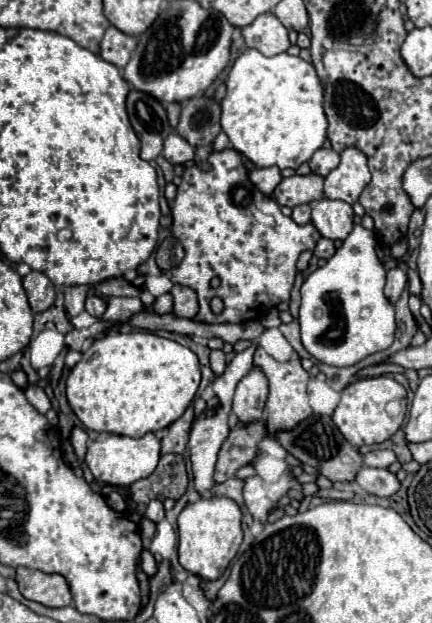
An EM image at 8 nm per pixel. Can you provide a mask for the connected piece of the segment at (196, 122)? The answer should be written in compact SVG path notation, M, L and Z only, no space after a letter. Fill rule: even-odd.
M192 97L182 105L178 135L192 147L210 145L220 133L220 105L208 97Z

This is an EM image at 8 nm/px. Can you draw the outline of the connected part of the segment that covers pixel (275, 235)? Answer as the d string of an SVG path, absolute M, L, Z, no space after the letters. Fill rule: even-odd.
M224 149L220 153L212 153L208 157L208 169L200 169L196 165L188 167L182 175L182 183L178 185L178 195L171 205L173 236L182 243L186 257L174 269L162 271L174 285L184 285L196 291L200 311L196 313L194 321L200 323L240 323L260 319L266 311L274 305L288 301L290 291L296 277L296 259L302 251L312 251L320 239L320 233L312 223L298 225L292 217L282 215L278 203L260 193L248 179L246 167L242 163L242 155L234 149ZM254 215L270 215L272 223L266 225ZM212 277L220 279L216 289L210 287ZM220 297L224 301L224 311L214 315L210 309L210 299Z

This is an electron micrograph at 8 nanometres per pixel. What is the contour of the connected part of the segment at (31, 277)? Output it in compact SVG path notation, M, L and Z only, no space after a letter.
M30 271L24 277L24 289L28 293L28 301L30 301L30 307L34 313L40 313L40 311L46 311L48 307L52 307L56 289L44 273Z

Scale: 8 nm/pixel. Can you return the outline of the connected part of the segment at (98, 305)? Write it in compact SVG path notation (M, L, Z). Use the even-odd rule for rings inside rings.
M90 295L90 297L86 299L86 311L88 311L90 315L94 315L94 317L102 317L104 311L106 311L106 307L108 307L108 301L106 301L104 297Z

